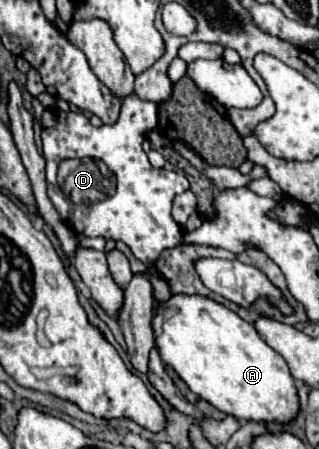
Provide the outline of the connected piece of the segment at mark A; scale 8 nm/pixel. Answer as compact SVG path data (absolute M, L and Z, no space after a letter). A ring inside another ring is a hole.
M176 293L168 301L156 305L156 311L152 315L152 331L160 359L166 365L172 365L172 369L184 379L192 393L206 399L216 409L230 413L236 419L268 423L288 423L298 415L298 391L294 385L294 377L290 377L284 357L270 349L270 345L266 345L260 333L228 307L204 295Z

